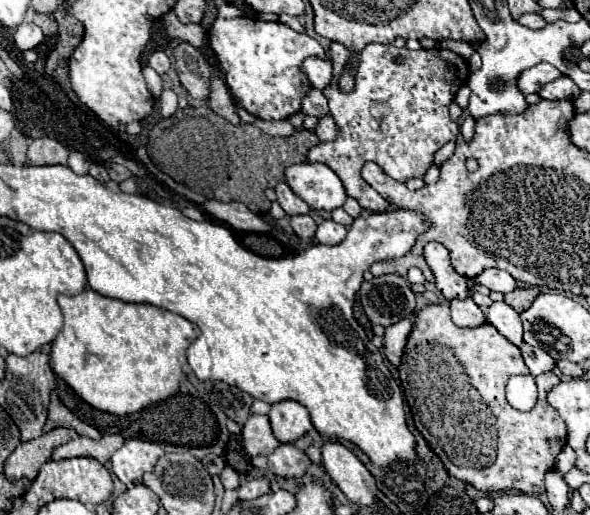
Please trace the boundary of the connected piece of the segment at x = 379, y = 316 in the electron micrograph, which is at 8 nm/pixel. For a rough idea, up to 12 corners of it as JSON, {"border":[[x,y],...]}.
{"border":[[392,273],[364,281],[360,301],[382,327],[412,317],[410,283]]}

